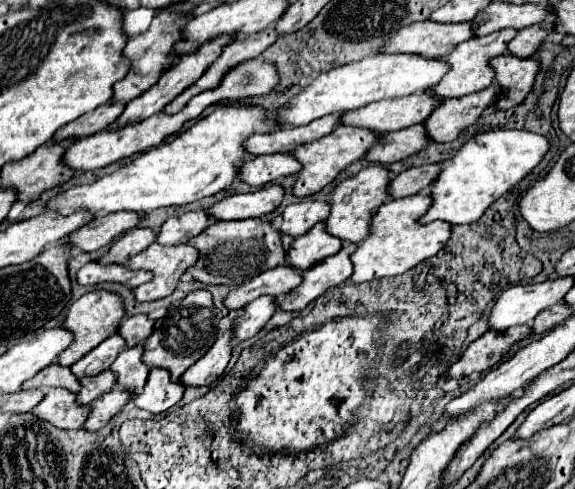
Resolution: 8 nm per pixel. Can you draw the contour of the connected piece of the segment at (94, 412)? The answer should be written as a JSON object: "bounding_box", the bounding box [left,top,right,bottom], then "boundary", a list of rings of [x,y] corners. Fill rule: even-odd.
{"bounding_box":[84,390,132,430],"boundary":[[[112,390],[108,394],[102,394],[102,398],[96,398],[94,402],[88,404],[90,408],[90,414],[84,422],[84,430],[98,430],[102,426],[106,426],[110,422],[110,418],[126,404],[130,402],[132,394],[126,392],[126,390]]]}

